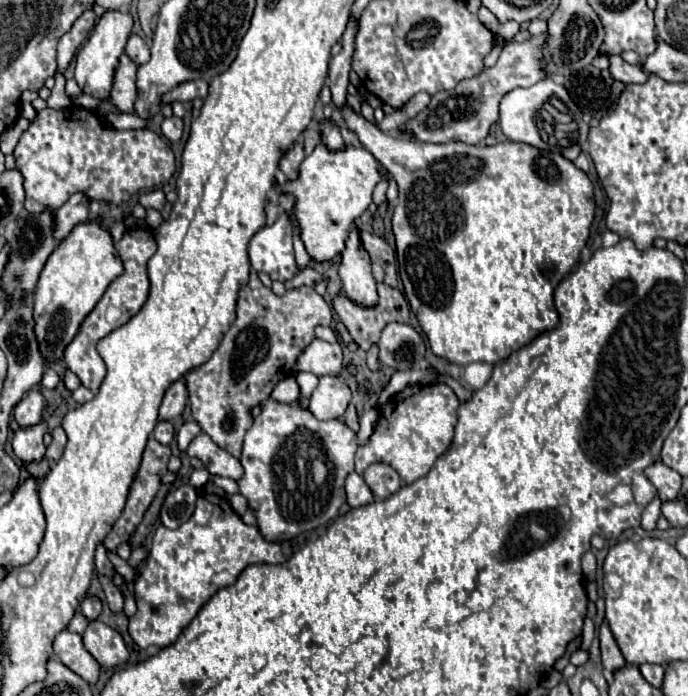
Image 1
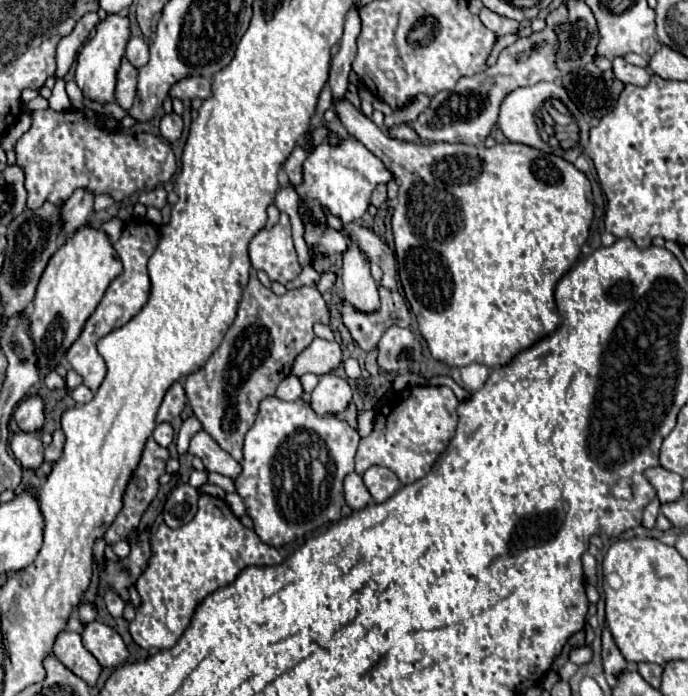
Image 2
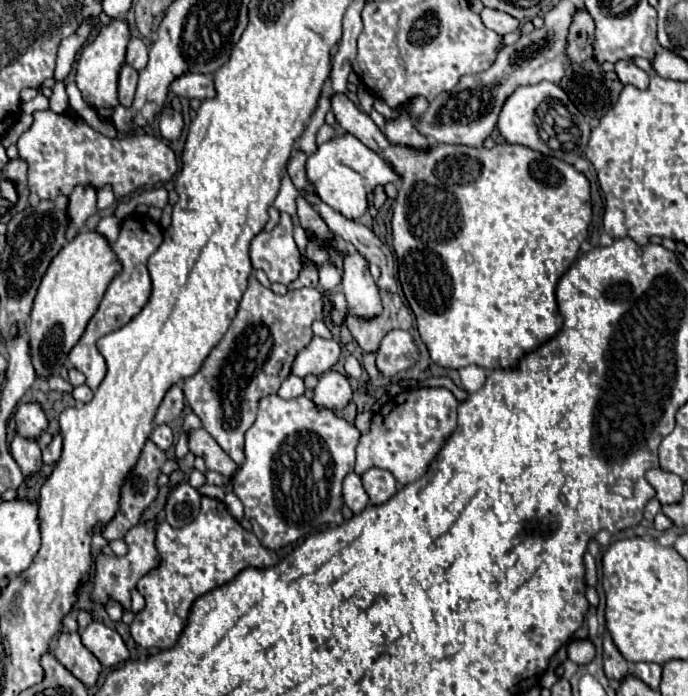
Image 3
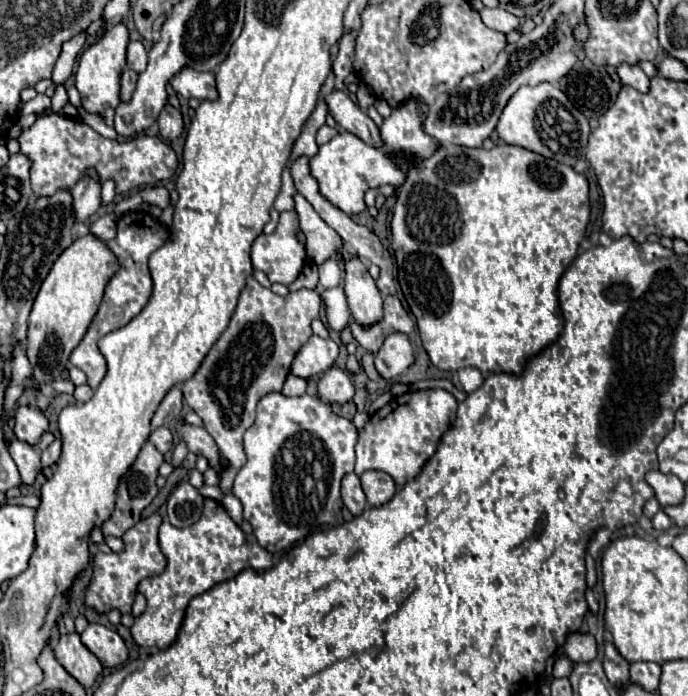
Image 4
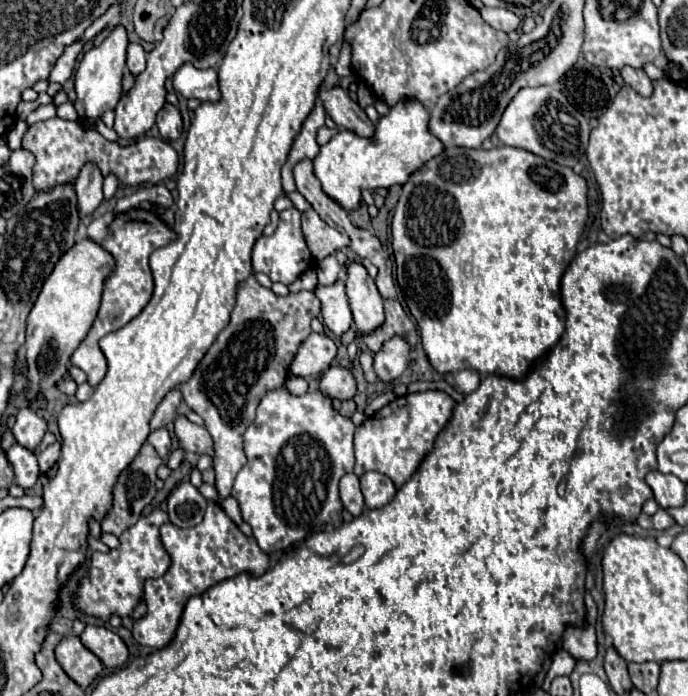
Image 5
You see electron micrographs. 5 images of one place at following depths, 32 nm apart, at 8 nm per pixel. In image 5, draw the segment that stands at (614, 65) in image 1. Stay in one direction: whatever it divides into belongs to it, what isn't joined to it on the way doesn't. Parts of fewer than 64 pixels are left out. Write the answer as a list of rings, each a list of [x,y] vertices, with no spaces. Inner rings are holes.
[[[622,68],[622,78],[628,86],[632,86],[638,94],[642,96],[650,96],[652,94],[652,80],[646,76],[644,70],[636,70],[636,68]]]

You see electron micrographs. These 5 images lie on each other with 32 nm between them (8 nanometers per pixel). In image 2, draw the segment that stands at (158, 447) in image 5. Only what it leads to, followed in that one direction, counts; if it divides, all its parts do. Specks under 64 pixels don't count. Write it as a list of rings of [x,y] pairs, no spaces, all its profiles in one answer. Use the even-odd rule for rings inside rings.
[[[158,424],[154,428],[154,434],[152,438],[162,446],[162,448],[168,448],[172,444],[172,438],[174,438],[174,430],[170,424]]]

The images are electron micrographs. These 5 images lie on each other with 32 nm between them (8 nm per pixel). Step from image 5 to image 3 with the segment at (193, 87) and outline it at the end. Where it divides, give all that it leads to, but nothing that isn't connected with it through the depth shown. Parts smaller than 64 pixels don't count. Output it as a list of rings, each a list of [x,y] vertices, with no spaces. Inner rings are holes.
[[[184,72],[172,82],[172,92],[180,98],[214,98],[214,78],[210,74],[198,74],[198,72]]]

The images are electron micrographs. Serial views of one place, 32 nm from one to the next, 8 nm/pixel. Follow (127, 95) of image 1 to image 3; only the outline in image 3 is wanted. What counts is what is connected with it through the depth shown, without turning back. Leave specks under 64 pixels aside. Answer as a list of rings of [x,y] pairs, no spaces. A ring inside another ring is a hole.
[[[126,64],[120,72],[120,86],[118,86],[118,100],[122,106],[132,104],[132,96],[136,92],[136,80],[138,80],[138,72]]]

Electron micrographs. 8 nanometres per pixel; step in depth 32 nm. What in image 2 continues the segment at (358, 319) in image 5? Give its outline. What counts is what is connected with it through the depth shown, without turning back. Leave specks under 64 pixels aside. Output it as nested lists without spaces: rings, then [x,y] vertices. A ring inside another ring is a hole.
[[[348,242],[348,250],[344,252],[342,296],[358,312],[370,314],[380,308],[378,284],[370,276],[368,258],[358,248],[352,248],[352,242]]]

